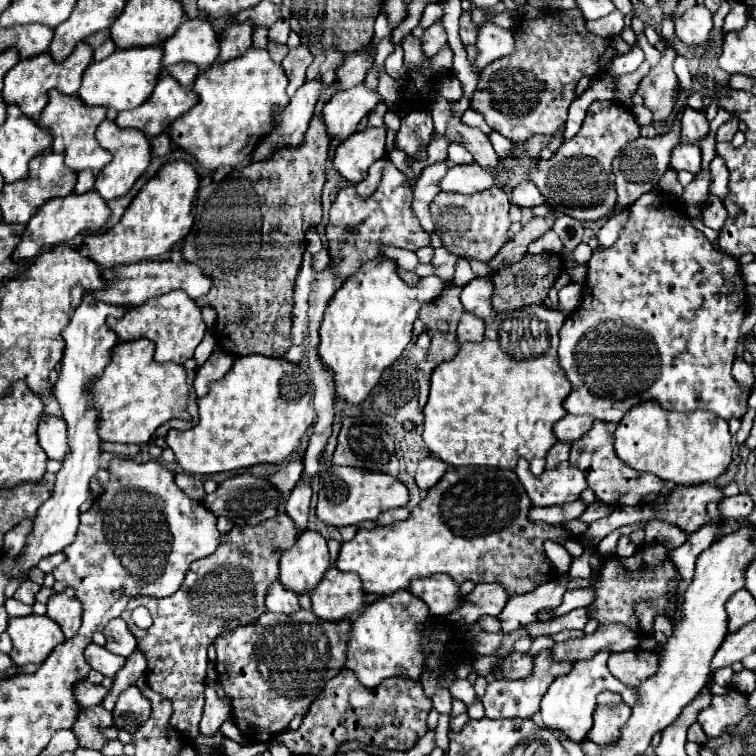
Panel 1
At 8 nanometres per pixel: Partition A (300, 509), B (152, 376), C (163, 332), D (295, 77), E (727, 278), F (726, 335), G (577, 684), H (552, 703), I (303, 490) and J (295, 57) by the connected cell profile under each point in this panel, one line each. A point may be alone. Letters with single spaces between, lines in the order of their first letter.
A I
B
C
D J
E F
G H

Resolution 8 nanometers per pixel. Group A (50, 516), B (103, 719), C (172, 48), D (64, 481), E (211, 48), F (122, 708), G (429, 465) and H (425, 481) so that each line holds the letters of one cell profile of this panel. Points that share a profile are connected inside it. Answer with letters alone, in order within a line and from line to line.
A D
B
C E
F
G H

